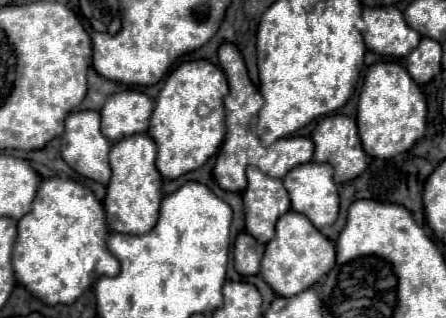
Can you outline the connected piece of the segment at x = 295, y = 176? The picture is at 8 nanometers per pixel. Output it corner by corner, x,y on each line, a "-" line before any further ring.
317,162
299,164
297,168
287,172
287,176
283,178
283,184
291,198
291,210
305,214
313,222
315,228
323,228
337,220
339,194
337,194
337,186
333,182
333,168
329,164
317,164

